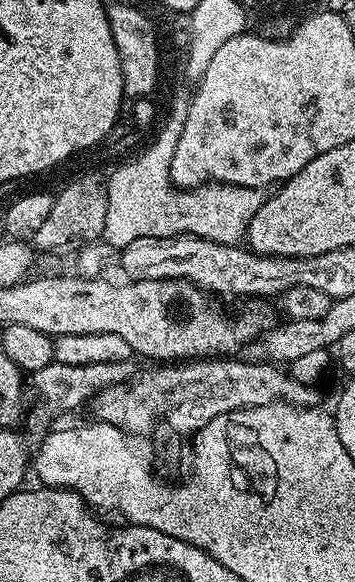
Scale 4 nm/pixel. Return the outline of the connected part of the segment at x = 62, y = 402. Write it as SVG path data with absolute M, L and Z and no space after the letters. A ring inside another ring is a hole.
M52 360L42 371L34 371L30 374L30 393L36 396L36 402L31 402L26 413L28 421L28 433L35 439L43 439L48 436L53 428L55 417L76 409L80 404L89 402L96 394L101 393L106 387L117 385L129 380L133 376L133 362L131 360L122 363L86 363L82 367L74 367L70 363L58 363Z

